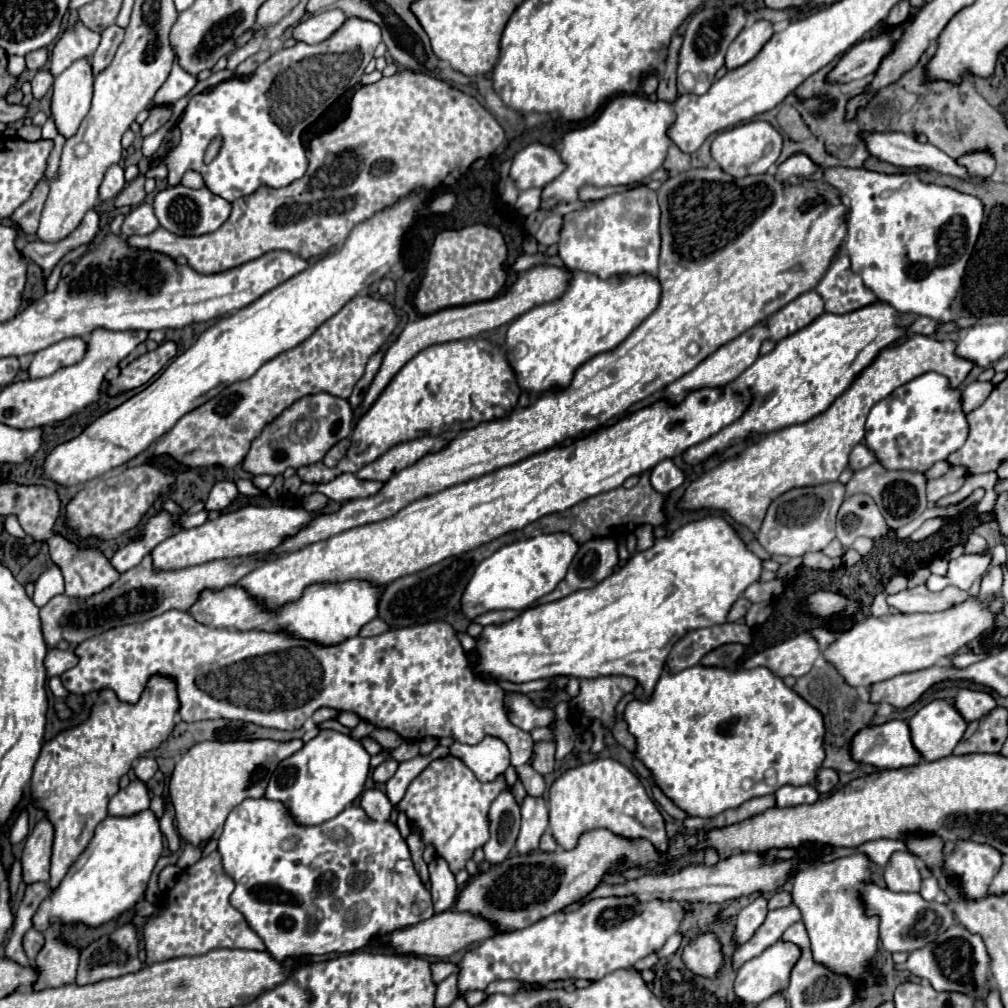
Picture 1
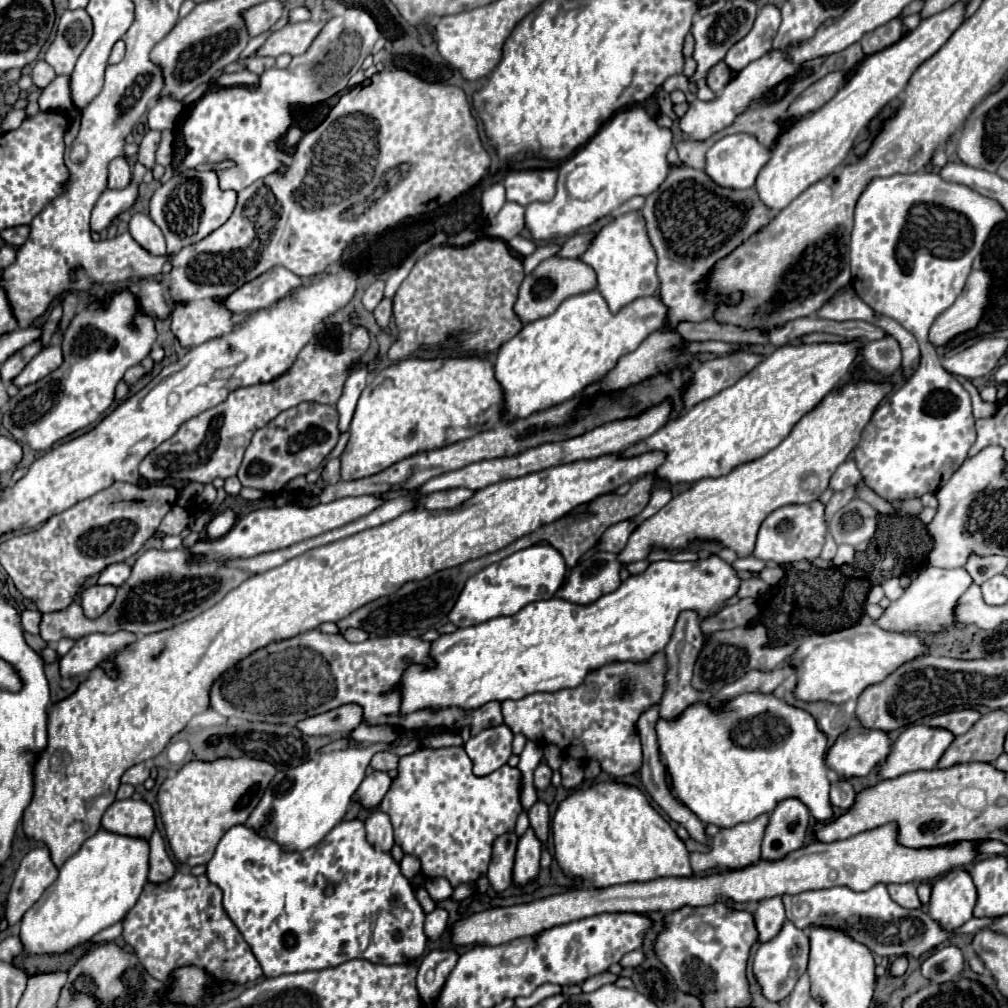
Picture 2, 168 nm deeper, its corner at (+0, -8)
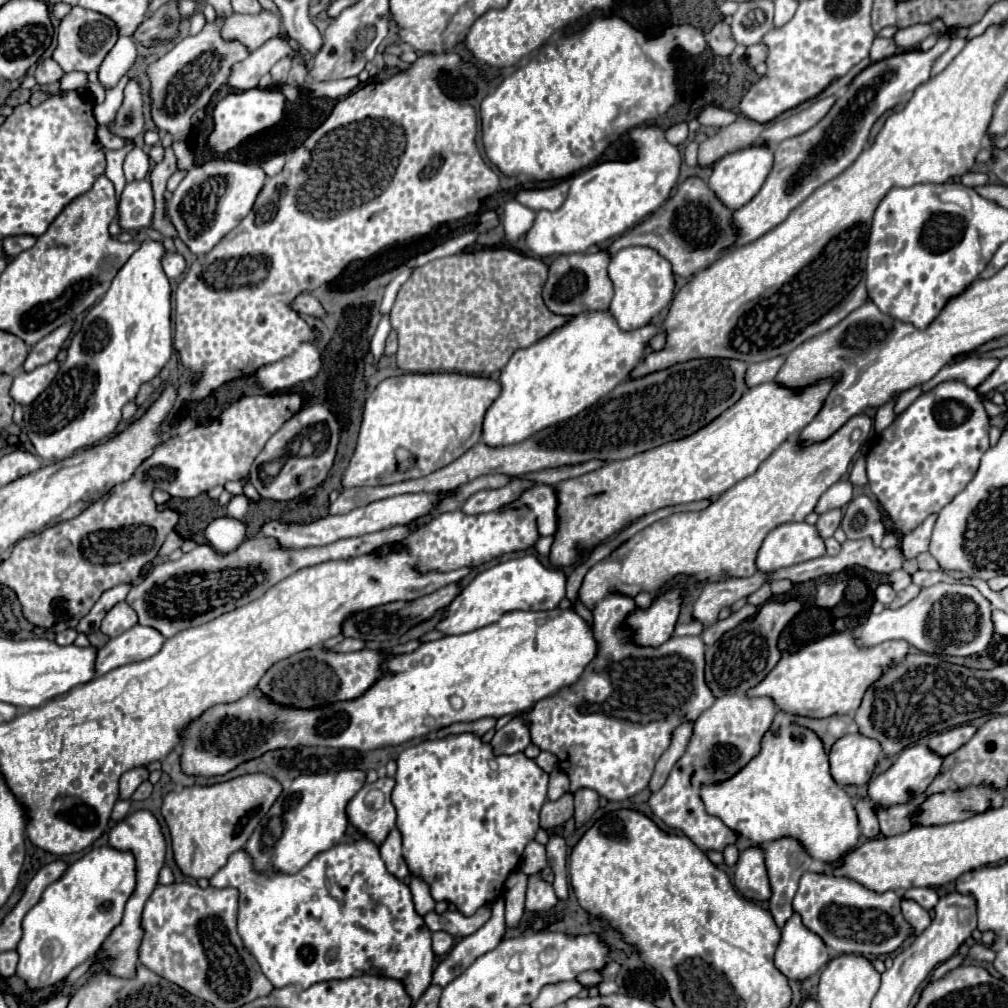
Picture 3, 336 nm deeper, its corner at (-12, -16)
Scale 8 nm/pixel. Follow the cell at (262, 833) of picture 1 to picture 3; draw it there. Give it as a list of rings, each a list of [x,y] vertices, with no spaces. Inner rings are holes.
[[[359,838],[351,844],[341,842],[337,846],[333,846],[331,850],[325,850],[321,854],[317,854],[303,870],[299,870],[297,874],[261,874],[259,870],[255,870],[253,858],[245,852],[245,850],[237,850],[235,854],[229,856],[227,864],[209,880],[209,884],[213,888],[237,888],[239,890],[239,916],[237,916],[237,926],[239,926],[239,936],[243,938],[245,948],[257,958],[261,972],[271,980],[271,984],[275,988],[283,988],[283,986],[299,986],[299,988],[309,988],[315,982],[325,982],[325,980],[337,980],[337,978],[351,978],[351,976],[359,976],[359,974],[379,974],[379,976],[387,976],[387,978],[395,978],[395,980],[403,980],[405,988],[409,992],[409,996],[413,998],[413,1002],[417,1002],[417,998],[427,990],[427,986],[431,984],[431,972],[433,972],[433,962],[435,962],[435,954],[431,948],[431,932],[423,920],[421,914],[417,914],[415,906],[413,906],[413,894],[409,890],[409,886],[395,878],[393,874],[387,872],[381,856],[379,856],[379,848],[373,840],[369,838]]]

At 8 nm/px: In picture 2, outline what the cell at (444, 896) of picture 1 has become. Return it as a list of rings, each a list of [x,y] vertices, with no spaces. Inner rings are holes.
[[[435,908],[431,914],[425,918],[425,936],[429,940],[437,940],[447,926],[447,912],[443,908]]]

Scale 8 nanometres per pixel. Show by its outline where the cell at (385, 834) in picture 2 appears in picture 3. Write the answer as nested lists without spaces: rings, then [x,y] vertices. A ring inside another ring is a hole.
[[[393,828],[385,838],[385,842],[381,844],[381,858],[385,860],[385,866],[389,868],[389,872],[393,872],[393,876],[397,876],[399,880],[409,876],[407,864],[401,854],[401,832],[397,828]]]

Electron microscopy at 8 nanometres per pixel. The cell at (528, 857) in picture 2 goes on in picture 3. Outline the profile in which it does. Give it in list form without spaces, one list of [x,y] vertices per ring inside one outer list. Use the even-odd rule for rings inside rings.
[[[531,874],[529,876],[529,886],[527,886],[527,902],[525,908],[533,914],[541,914],[551,910],[557,904],[557,896],[553,890],[553,884],[545,882],[541,874]]]

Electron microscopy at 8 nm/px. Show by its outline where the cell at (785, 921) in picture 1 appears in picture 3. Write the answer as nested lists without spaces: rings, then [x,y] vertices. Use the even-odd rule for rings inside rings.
[[[779,838],[779,840],[771,840],[765,844],[765,864],[767,864],[767,872],[769,872],[769,880],[771,880],[771,898],[769,898],[769,912],[775,920],[775,924],[779,928],[783,928],[787,924],[787,920],[793,916],[793,910],[791,910],[791,902],[793,902],[793,896],[797,892],[797,884],[801,880],[801,876],[805,872],[809,872],[813,868],[813,858],[805,852],[803,844],[795,838]]]

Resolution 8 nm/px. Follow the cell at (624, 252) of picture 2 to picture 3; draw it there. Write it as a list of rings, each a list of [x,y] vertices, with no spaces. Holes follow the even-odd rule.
[[[631,246],[631,248],[619,250],[615,256],[611,256],[609,278],[615,288],[615,296],[611,300],[609,310],[619,322],[621,330],[635,330],[645,326],[673,300],[675,278],[671,272],[671,264],[665,258],[661,258],[653,248]]]

